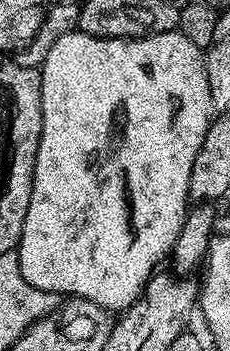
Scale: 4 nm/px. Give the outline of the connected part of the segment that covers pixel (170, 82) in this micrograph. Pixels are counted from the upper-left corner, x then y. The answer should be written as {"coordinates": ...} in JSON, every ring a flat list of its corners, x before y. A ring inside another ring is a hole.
{"coordinates":[[77,31,62,35,62,39,50,47,50,55,46,55,39,70,42,79,42,139,38,143,38,155,34,163,30,207,26,207,26,223,22,223,18,246,20,270,26,283,47,293,67,295,69,298,81,297,98,303,103,309,123,311,130,308,143,293,148,280,157,272,159,265,156,264,171,254,182,231,182,223,188,217,190,171,194,171,198,147,202,147,202,139,206,139,206,131,214,120,210,83,206,83,204,53,179,31,134,39,102,39]]}

